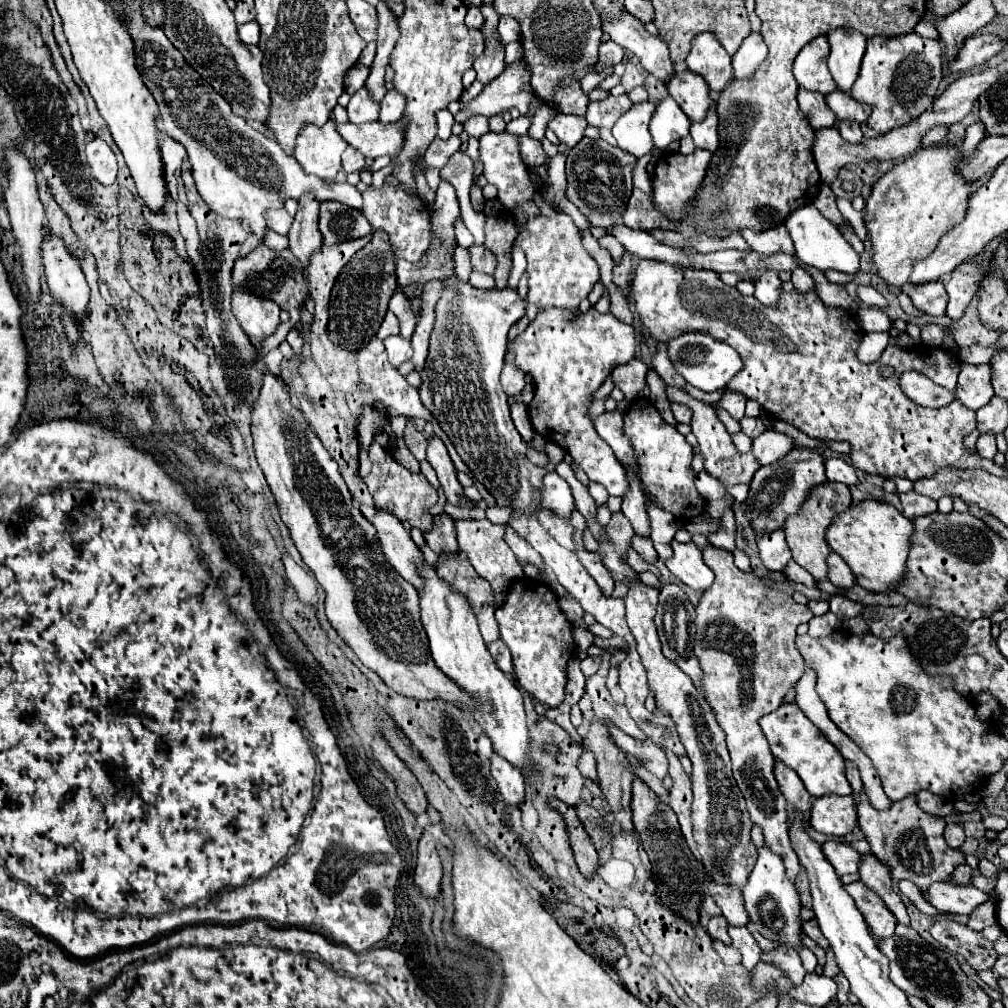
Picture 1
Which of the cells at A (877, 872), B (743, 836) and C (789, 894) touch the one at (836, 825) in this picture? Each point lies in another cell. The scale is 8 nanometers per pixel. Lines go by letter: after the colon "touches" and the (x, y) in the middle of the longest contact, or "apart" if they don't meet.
A: apart
B: apart
C: apart

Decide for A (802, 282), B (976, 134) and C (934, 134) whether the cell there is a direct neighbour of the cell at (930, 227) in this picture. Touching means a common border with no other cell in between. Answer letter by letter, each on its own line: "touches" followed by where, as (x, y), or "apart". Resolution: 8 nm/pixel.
A: apart
B: touches (961, 149)
C: touches (931, 144)

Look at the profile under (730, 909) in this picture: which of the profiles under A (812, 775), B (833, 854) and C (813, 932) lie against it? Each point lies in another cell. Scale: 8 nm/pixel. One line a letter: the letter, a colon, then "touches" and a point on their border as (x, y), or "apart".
A: apart
B: apart
C: apart

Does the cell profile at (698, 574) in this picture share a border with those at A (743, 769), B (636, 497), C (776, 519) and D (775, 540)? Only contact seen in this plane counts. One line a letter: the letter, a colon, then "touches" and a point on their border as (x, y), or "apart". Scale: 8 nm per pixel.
A: touches (710, 569)
B: apart
C: apart
D: apart

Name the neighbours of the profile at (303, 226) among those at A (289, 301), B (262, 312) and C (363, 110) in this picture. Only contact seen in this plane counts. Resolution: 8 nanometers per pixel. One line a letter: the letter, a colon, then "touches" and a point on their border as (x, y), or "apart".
A: touches (297, 258)
B: apart
C: apart

